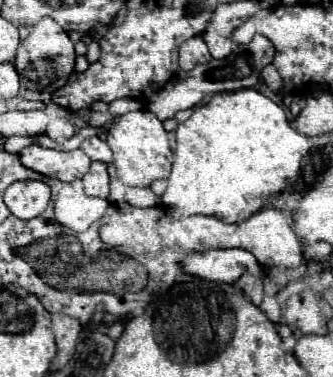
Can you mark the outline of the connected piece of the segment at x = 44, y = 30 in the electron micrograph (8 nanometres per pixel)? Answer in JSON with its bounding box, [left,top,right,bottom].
[19,18,75,92]

